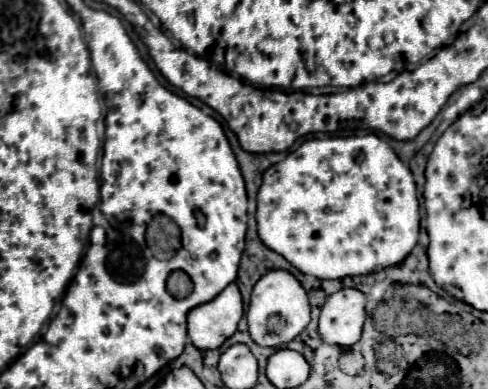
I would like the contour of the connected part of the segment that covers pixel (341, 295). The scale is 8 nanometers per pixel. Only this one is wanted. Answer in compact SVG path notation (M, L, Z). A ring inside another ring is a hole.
M346 287L330 295L320 313L320 335L330 345L350 347L362 335L366 297L354 287Z

